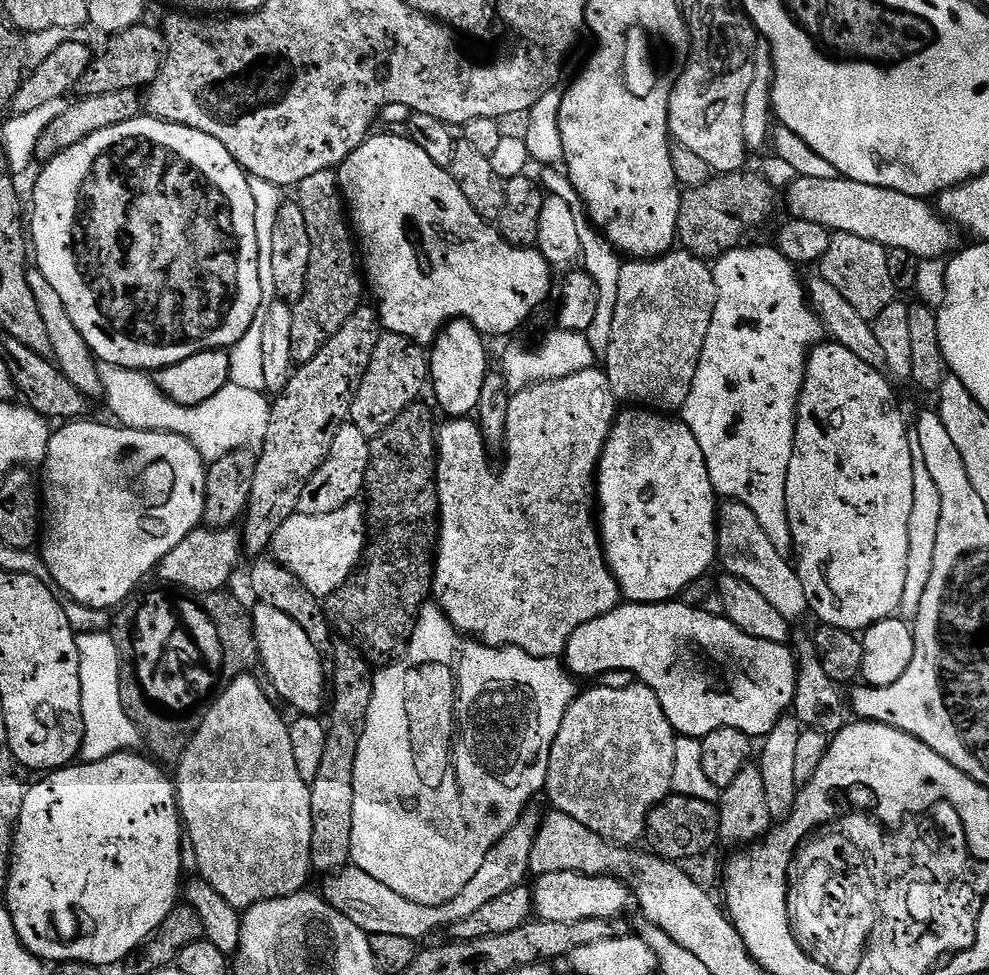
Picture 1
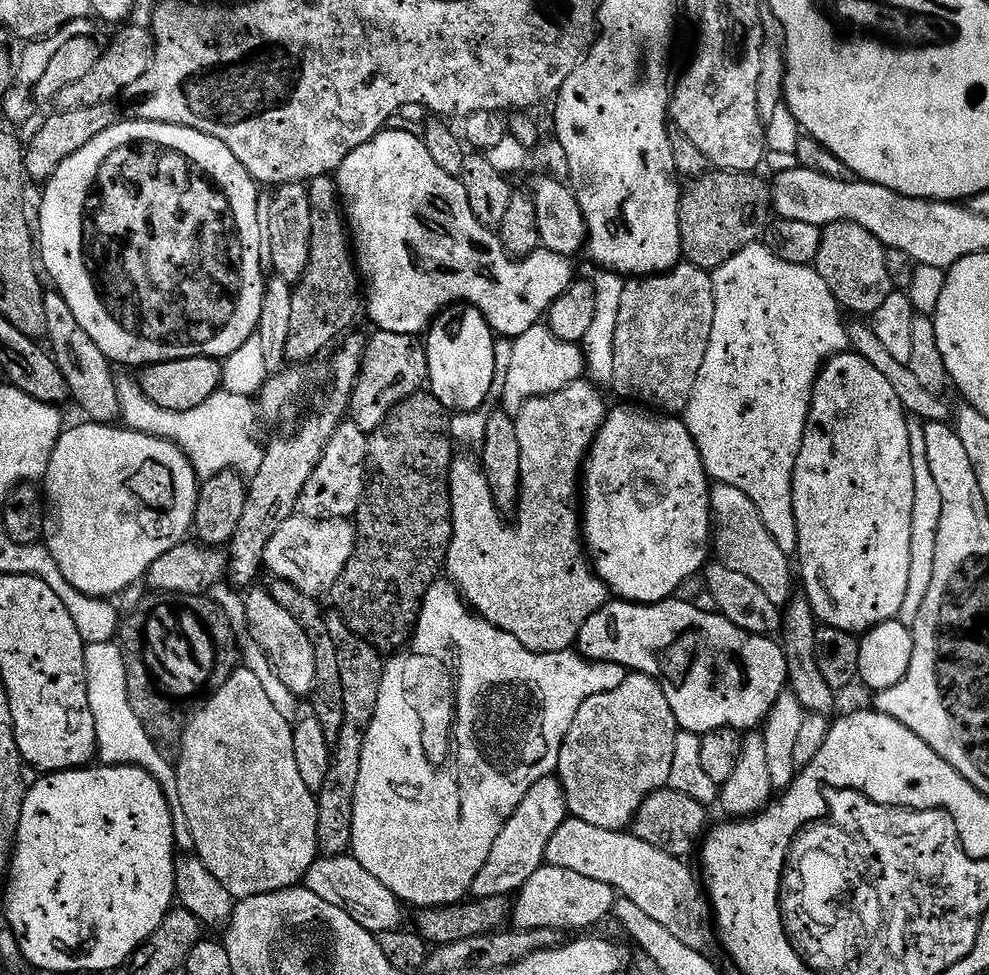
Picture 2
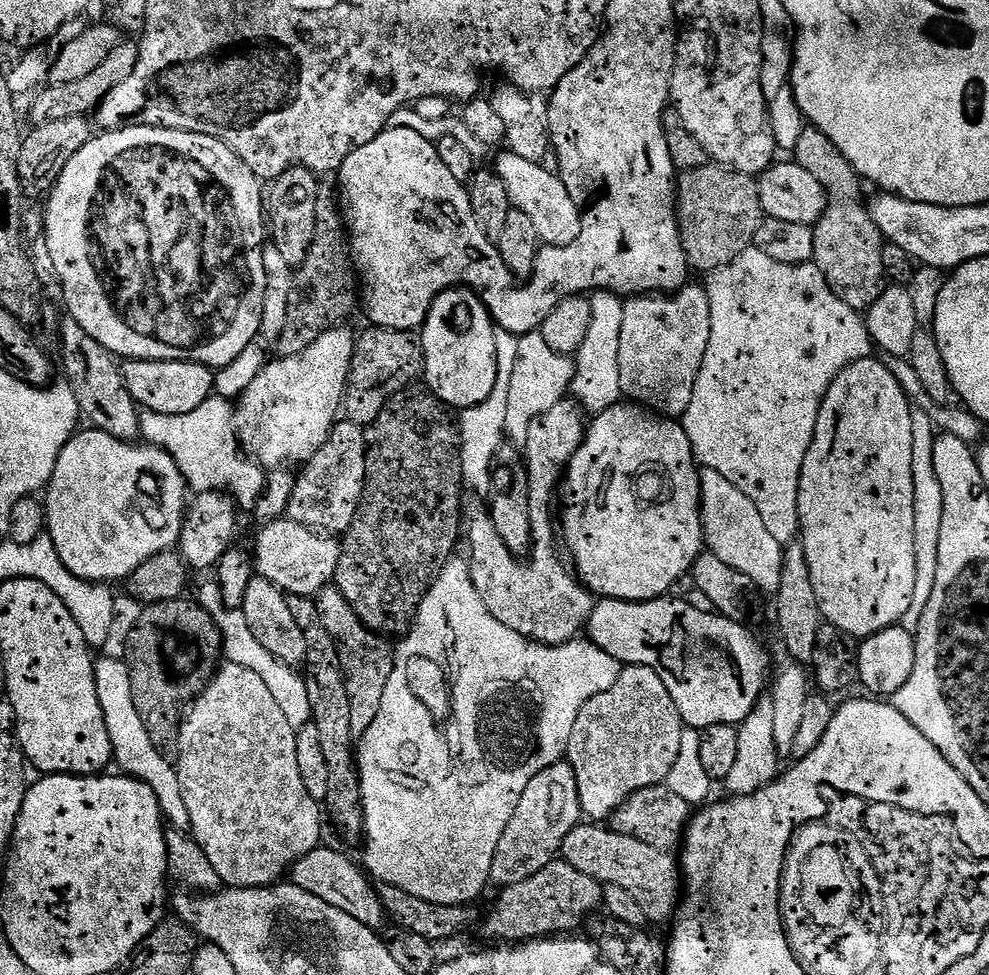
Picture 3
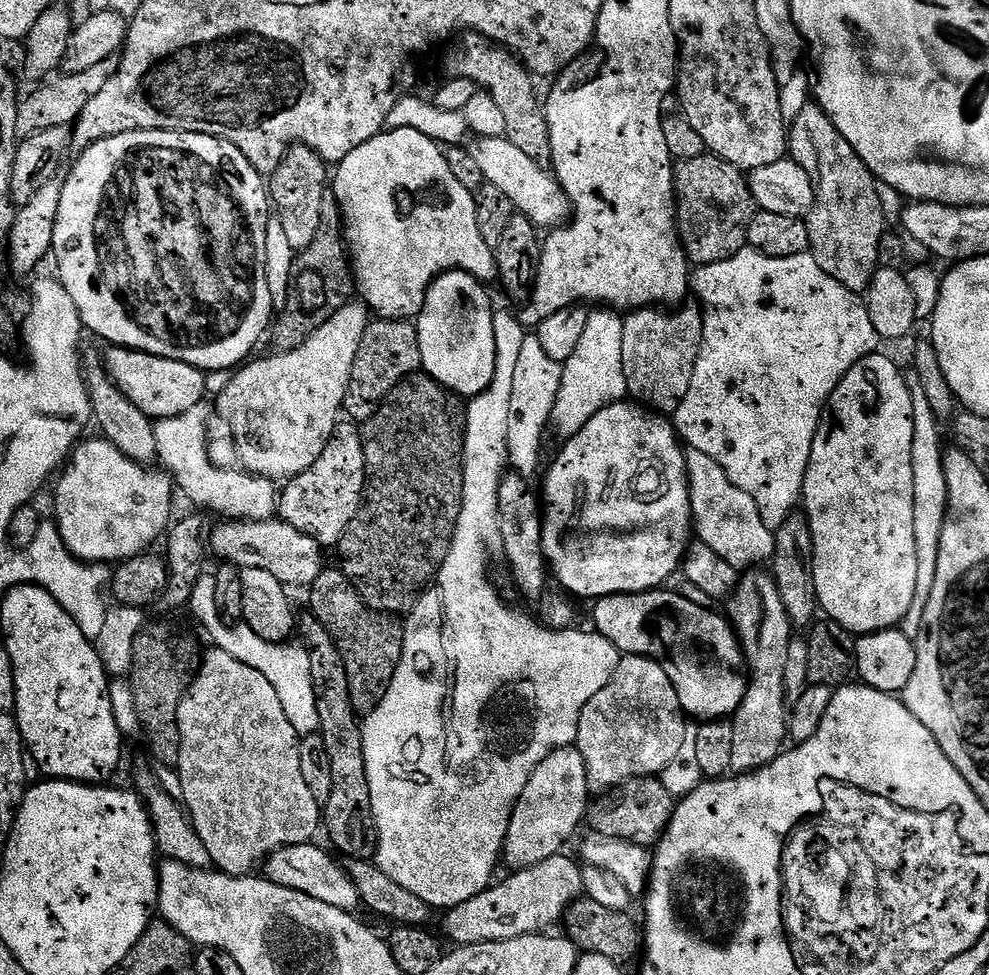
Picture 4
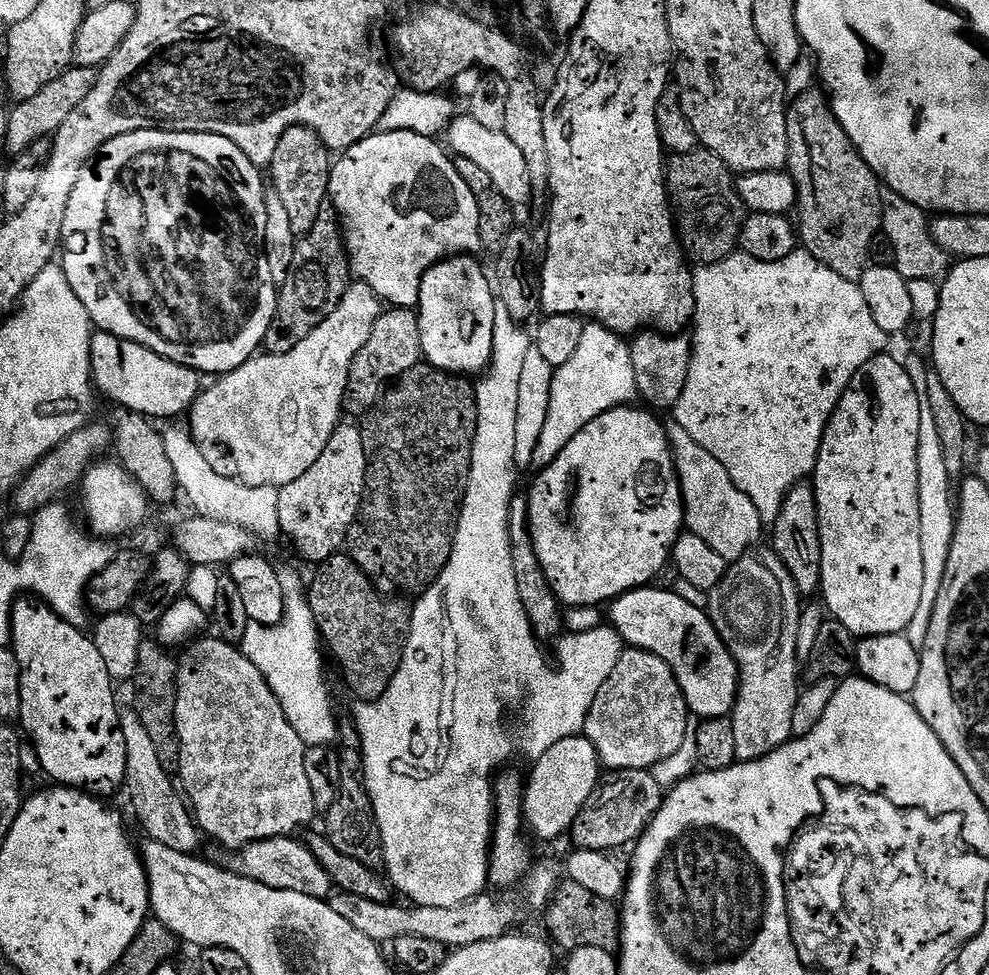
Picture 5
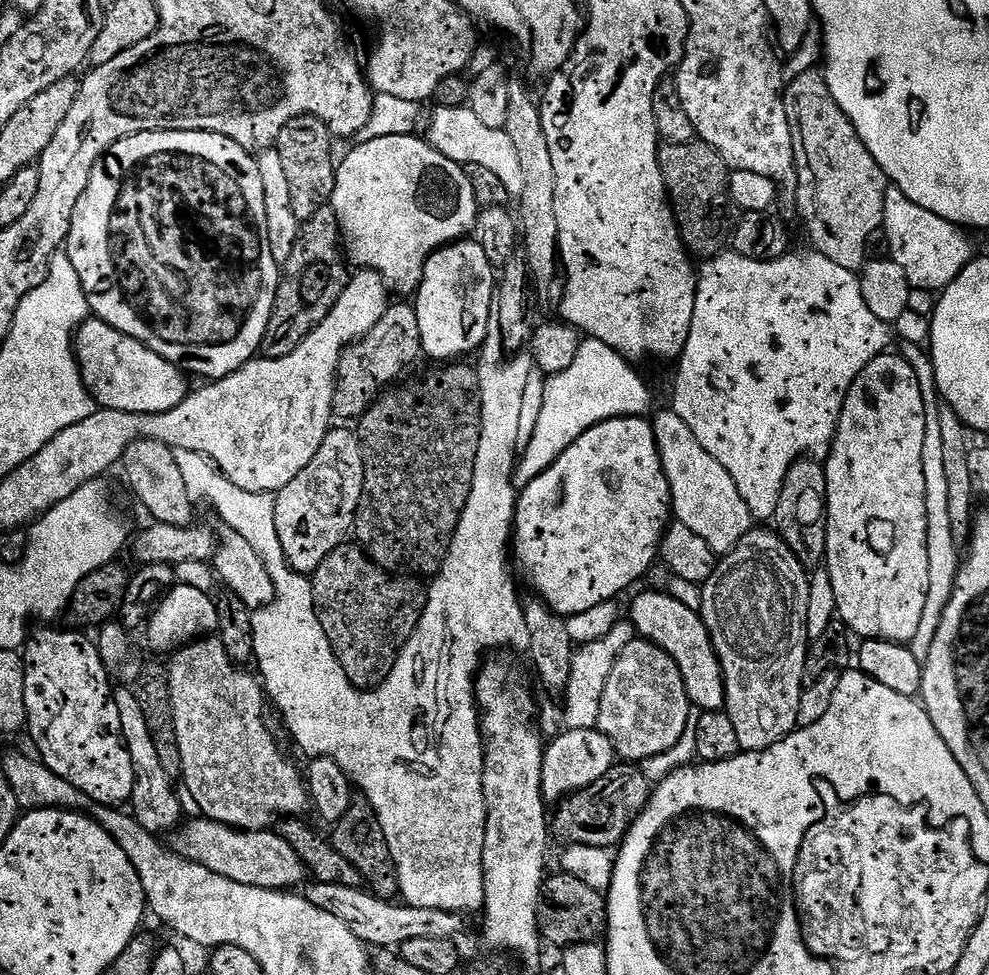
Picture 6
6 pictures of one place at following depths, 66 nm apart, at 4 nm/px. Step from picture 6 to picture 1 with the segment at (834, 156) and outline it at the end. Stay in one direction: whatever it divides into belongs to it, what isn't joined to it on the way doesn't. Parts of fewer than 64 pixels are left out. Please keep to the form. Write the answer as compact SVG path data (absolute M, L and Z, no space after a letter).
M837 232L830 242L830 250L826 250L823 260L818 265L819 275L824 277L862 318L874 321L886 306L897 303L898 293L893 280L890 279L890 269L886 266L888 249L876 244L873 240L858 238L854 234Z

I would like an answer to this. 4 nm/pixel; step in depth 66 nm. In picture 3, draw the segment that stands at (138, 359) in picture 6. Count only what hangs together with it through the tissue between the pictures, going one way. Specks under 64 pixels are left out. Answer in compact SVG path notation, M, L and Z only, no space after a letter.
M124 360L124 381L141 409L158 414L190 414L214 392L214 372L191 360Z

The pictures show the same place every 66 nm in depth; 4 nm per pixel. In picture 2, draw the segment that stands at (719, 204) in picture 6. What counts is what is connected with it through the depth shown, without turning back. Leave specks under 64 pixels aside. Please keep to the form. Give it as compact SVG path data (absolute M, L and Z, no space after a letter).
M710 170L705 176L697 176L692 184L680 193L680 250L683 259L696 268L715 270L721 268L734 254L757 243L770 223L770 192L759 180L759 175L750 172L721 172Z

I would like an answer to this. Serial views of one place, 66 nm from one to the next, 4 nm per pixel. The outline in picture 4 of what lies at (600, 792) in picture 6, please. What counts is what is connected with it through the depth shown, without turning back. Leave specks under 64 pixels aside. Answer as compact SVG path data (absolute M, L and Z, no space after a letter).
M639 776L597 795L586 813L586 824L592 827L589 829L597 836L622 838L631 844L651 849L668 829L677 803L677 797L672 796L666 786L662 786L659 778Z

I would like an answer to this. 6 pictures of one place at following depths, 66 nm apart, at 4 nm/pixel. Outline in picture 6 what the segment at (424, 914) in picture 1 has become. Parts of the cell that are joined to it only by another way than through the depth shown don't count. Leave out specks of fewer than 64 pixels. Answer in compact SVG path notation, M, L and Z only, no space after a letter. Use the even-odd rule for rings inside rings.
M569 727L568 732L564 732L561 736L556 736L551 741L547 741L544 749L544 757L542 758L542 794L545 801L559 802L567 796L573 796L575 792L581 792L586 786L590 786L594 782L598 782L598 778L602 778L602 774L606 774L612 769L612 765L617 763L616 748L610 742L610 738L606 734L602 734L599 728L574 728ZM203 818L195 819L188 825L185 823L177 827L171 837L173 840L170 840L171 847L182 858L190 862L198 862L206 866L206 870L214 870L214 874L222 874L222 878L242 882L242 886L296 890L299 889L296 887L300 883L301 885L305 883L306 869L302 858L294 852L291 844L286 842L286 838L280 836L276 830L242 832L222 822Z

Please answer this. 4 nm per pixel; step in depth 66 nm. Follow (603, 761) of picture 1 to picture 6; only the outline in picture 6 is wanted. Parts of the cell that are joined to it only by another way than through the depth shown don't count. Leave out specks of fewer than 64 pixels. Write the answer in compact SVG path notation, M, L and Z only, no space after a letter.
M646 639L631 640L622 650L622 654L618 654L614 670L610 670L610 678L606 678L596 719L596 727L610 738L610 742L616 748L617 757L624 762L643 762L654 758L654 754L662 754L662 750L670 750L670 746L674 746L678 738L682 738L686 722L693 719L693 716L694 705L688 699L682 674L674 658L670 658L670 654L666 654L664 648L659 648Z

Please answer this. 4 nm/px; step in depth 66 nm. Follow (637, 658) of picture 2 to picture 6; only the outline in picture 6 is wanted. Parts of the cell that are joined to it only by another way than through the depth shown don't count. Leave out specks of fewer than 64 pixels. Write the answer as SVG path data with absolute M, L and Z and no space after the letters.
M644 590L632 604L630 623L637 637L664 648L678 666L688 699L697 709L719 712L724 707L724 675L718 654L712 645L699 612L690 610L664 590Z

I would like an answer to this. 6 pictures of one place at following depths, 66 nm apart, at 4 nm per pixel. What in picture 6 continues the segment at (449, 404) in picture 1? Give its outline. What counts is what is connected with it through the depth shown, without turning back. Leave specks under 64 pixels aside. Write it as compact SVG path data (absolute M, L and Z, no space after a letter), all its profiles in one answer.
M461 238L454 244L445 244L444 247L434 252L424 267L424 277L419 288L414 293L414 307L418 314L418 334L420 335L420 347L425 357L429 356L432 362L456 362L461 358L468 358L468 355L479 353L484 347L486 338L488 337L488 327L494 319L494 297L498 292L498 276L494 271L490 258L486 258L486 250L482 250L482 246L477 244L475 239Z

